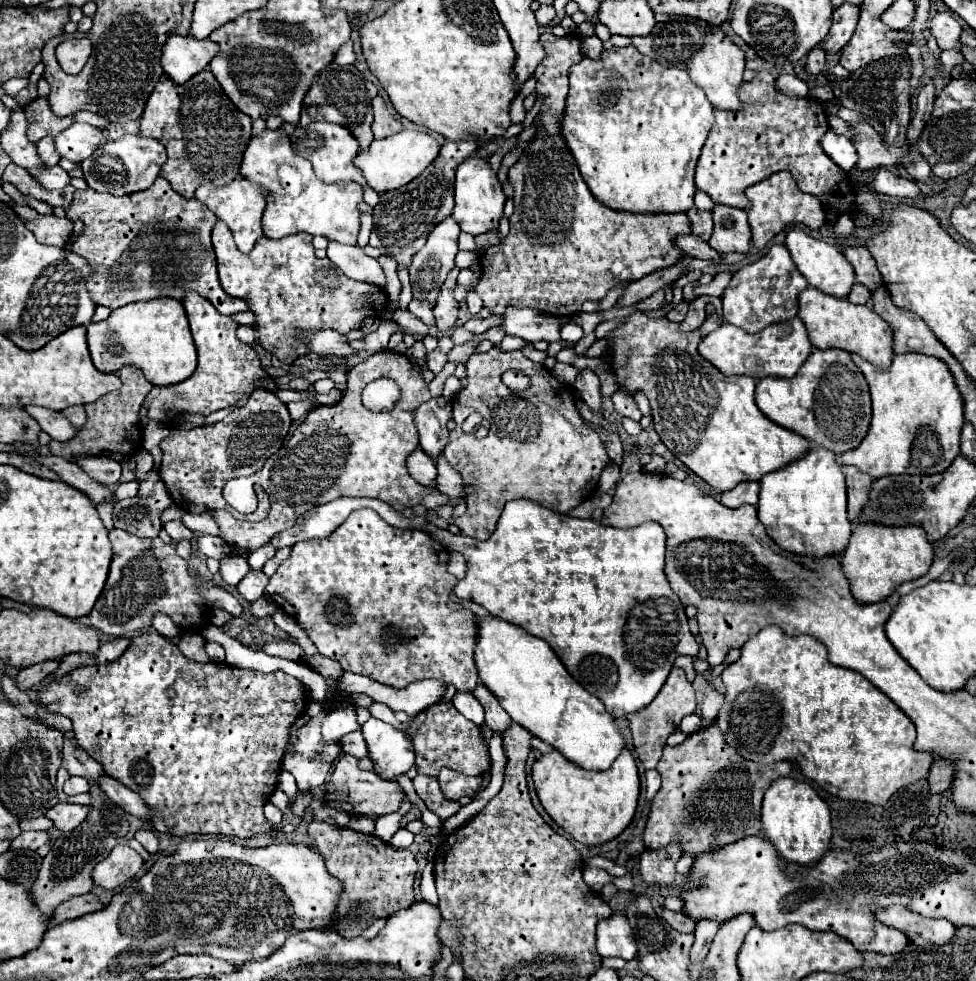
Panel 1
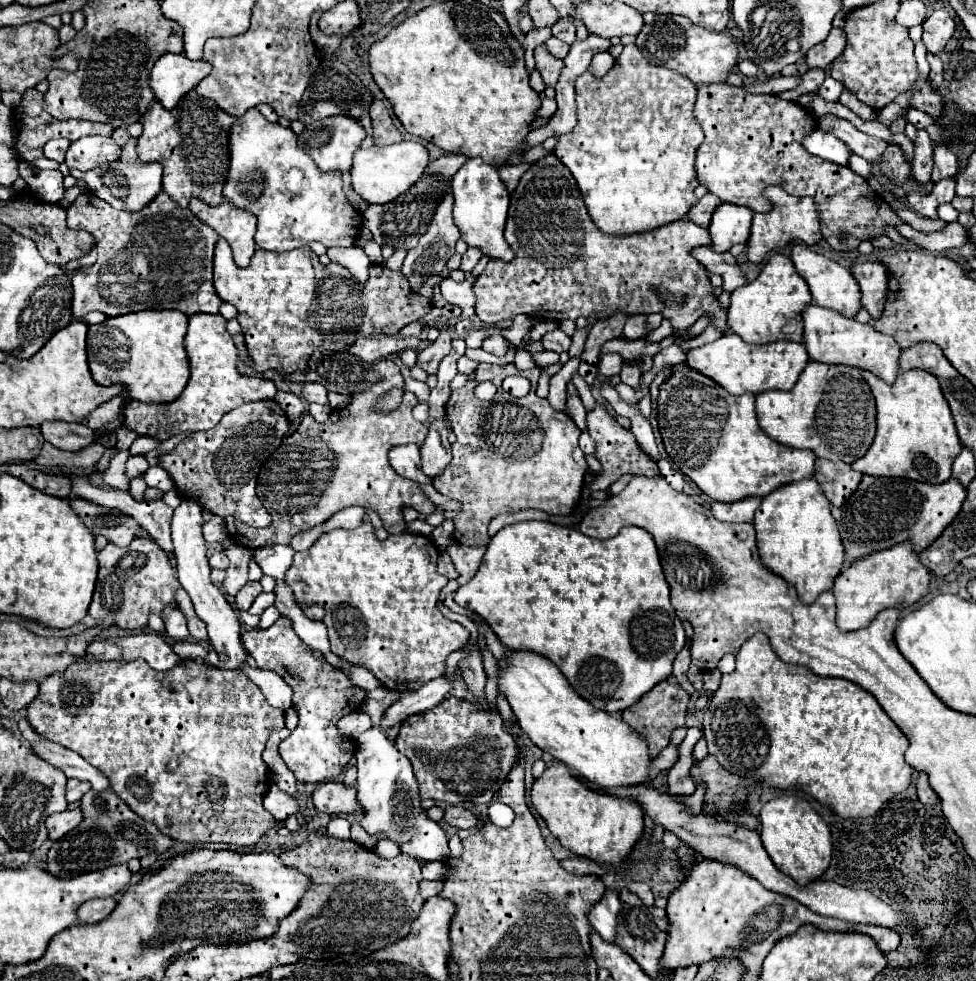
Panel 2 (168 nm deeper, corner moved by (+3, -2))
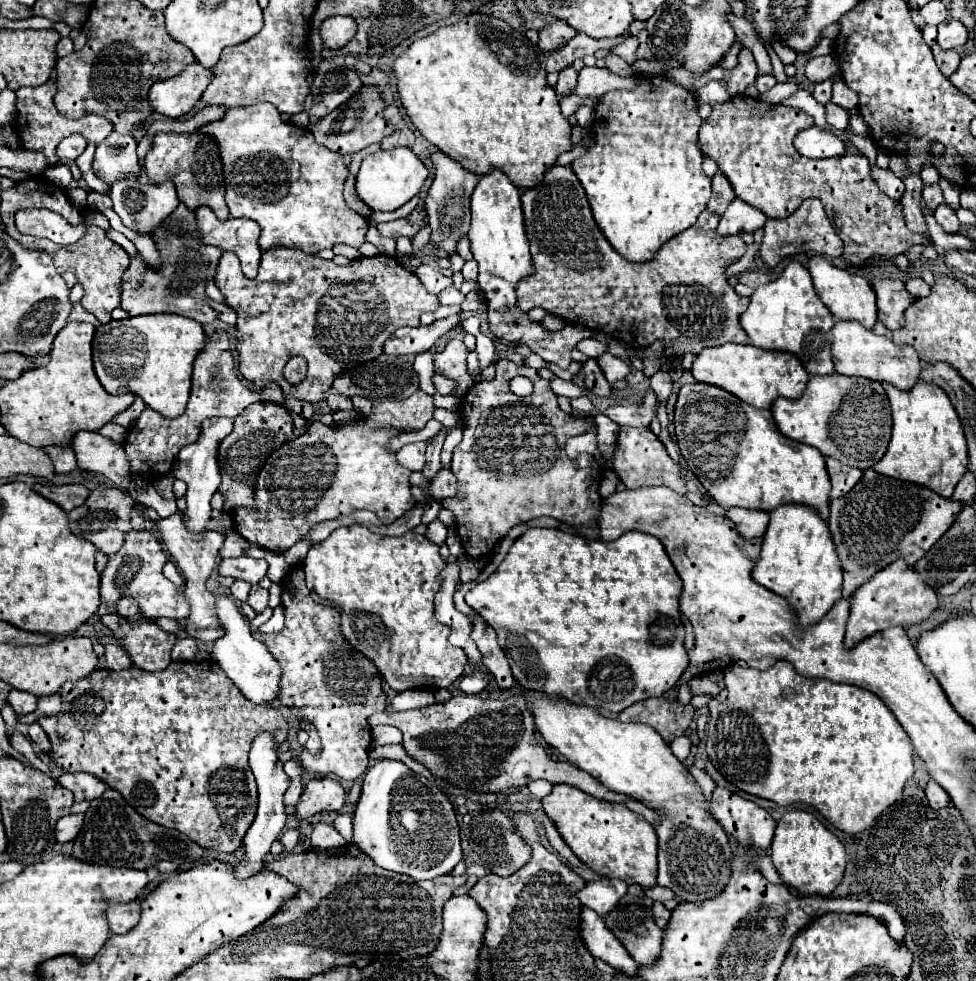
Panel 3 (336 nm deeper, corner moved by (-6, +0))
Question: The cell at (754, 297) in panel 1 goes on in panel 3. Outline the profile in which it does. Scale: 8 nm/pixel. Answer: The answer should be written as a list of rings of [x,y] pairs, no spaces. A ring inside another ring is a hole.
[[[792,261],[780,279],[760,285],[750,297],[748,309],[740,317],[740,325],[750,337],[750,343],[768,351],[794,353],[810,377],[834,373],[832,361],[832,327],[834,317],[828,307],[818,299],[812,277],[806,267]]]

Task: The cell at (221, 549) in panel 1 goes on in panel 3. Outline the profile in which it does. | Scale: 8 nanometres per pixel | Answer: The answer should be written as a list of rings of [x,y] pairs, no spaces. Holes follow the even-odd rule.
[[[234,557],[234,559],[222,559],[218,565],[218,573],[222,577],[242,579],[250,585],[260,583],[260,579],[266,575],[268,563],[264,559],[252,559],[252,557]]]

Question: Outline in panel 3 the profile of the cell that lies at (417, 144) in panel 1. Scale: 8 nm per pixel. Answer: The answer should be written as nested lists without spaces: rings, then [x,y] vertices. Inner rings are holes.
[[[396,147],[392,151],[376,151],[362,161],[356,175],[356,195],[372,211],[396,211],[408,203],[424,185],[428,169],[408,147]]]

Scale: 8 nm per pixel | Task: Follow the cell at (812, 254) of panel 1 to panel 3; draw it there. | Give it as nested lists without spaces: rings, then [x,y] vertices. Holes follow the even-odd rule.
[[[812,257],[810,263],[808,263],[808,271],[812,275],[814,289],[816,289],[818,297],[822,299],[822,303],[828,305],[830,313],[838,321],[860,321],[866,329],[874,329],[874,325],[878,321],[878,315],[876,315],[876,295],[874,295],[872,285],[866,283],[864,277],[850,275],[848,271],[842,271],[842,269],[830,265],[822,257]]]

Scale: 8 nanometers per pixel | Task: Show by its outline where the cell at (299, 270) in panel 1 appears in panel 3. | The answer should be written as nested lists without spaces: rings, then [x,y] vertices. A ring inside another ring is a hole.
[[[270,249],[262,253],[262,263],[256,279],[246,279],[242,275],[238,257],[228,251],[220,257],[216,271],[216,285],[224,295],[228,307],[238,315],[236,321],[236,349],[240,355],[240,373],[244,379],[252,381],[254,387],[264,387],[268,383],[278,383],[282,393],[300,401],[316,403],[324,401],[332,387],[334,377],[340,377],[350,365],[362,361],[372,361],[382,355],[382,345],[398,327],[420,327],[420,315],[424,311],[438,309],[438,297],[428,293],[420,283],[416,273],[398,265],[394,257],[376,255],[360,257],[350,265],[340,267],[332,261],[320,259],[316,255],[300,253],[298,249]],[[290,357],[304,357],[308,361],[308,375],[300,385],[290,385],[282,369]]]

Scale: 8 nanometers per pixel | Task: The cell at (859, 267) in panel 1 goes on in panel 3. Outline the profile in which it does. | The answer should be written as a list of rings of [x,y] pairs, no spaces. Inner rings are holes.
[[[874,279],[872,287],[878,297],[878,319],[890,329],[902,329],[904,311],[910,307],[914,297],[906,291],[904,283],[898,279]]]

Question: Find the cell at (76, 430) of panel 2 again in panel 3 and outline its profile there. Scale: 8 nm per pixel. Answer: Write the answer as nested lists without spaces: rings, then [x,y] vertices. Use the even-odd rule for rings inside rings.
[[[82,431],[74,435],[72,449],[76,453],[78,467],[90,473],[100,473],[110,479],[116,487],[128,489],[130,469],[124,447],[112,439],[102,437],[100,433]]]

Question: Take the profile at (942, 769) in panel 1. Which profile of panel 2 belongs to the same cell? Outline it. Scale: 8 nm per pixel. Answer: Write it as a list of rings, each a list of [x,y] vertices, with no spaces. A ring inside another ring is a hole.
[[[919,773],[917,775],[917,795],[919,795],[919,801],[925,803],[925,805],[935,805],[939,801],[937,793],[929,787],[929,781],[927,781],[929,775],[925,773]]]

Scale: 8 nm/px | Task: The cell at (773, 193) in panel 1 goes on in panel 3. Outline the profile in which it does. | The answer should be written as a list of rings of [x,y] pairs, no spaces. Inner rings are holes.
[[[806,199],[798,211],[786,219],[768,219],[764,225],[764,239],[760,245],[760,259],[766,267],[776,267],[784,257],[814,251],[818,255],[840,257],[842,241],[830,225],[830,219],[824,213],[824,207],[818,199]]]

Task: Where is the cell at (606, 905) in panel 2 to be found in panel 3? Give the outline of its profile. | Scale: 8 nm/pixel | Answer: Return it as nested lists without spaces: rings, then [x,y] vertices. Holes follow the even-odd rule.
[[[598,879],[598,881],[586,881],[586,889],[580,889],[576,897],[582,901],[582,905],[590,907],[598,915],[606,915],[620,897],[626,895],[628,885],[620,879]]]

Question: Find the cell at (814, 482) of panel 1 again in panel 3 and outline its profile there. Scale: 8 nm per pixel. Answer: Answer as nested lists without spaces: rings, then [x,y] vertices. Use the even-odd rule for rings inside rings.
[[[782,505],[774,509],[752,575],[758,585],[790,601],[802,629],[818,623],[840,599],[842,591],[842,569],[826,521],[806,505]]]

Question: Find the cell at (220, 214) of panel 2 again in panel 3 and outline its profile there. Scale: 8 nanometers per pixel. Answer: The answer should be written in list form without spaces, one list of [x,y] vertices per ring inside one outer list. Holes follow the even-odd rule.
[[[198,207],[196,209],[198,215],[198,231],[202,233],[202,243],[220,247],[222,251],[232,251],[236,253],[236,257],[240,259],[242,265],[242,273],[248,279],[254,279],[258,273],[258,263],[260,263],[260,247],[258,247],[258,237],[260,237],[260,227],[250,221],[250,219],[228,219],[228,221],[218,221],[218,217],[214,215],[214,211],[210,207]]]

